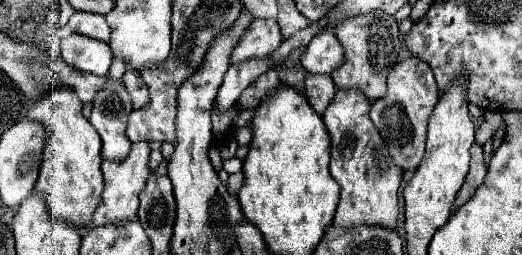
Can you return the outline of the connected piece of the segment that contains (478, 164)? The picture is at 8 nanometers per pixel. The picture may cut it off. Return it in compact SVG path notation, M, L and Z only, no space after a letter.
M478 142L472 144L470 152L472 152L470 172L468 172L468 176L464 180L464 186L460 188L460 192L456 196L456 202L454 202L456 208L460 208L462 204L466 204L472 198L472 194L476 192L476 188L484 182L484 176L486 176L486 170L488 170L486 162L484 162L484 150L482 150L482 146Z

